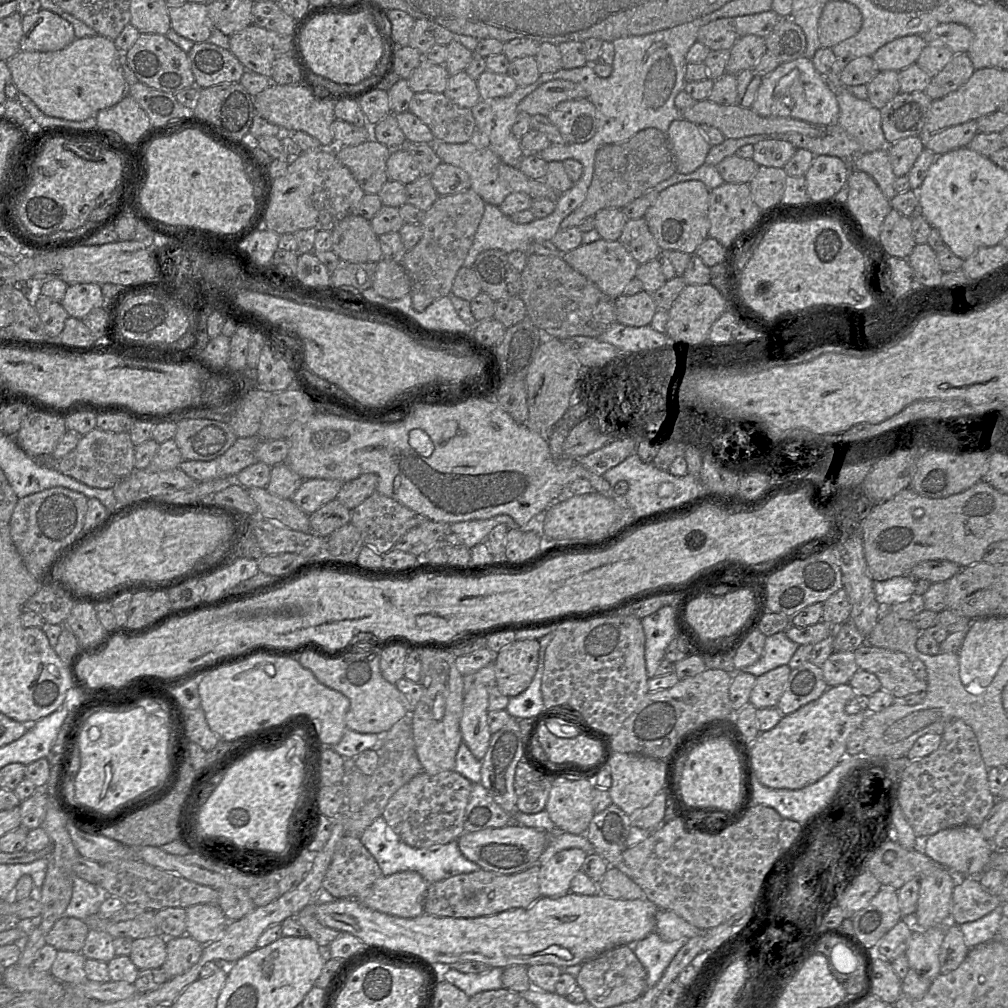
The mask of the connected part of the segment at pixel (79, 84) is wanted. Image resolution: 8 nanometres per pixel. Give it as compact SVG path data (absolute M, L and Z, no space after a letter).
M101 35L75 39L66 48L54 52L20 51L7 62L11 82L19 93L29 97L46 116L69 121L85 121L103 109L116 105L128 94L128 84L122 73L122 54L113 40Z

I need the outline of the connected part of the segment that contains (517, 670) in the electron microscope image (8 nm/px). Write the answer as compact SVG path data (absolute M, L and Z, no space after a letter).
M515 640L498 652L497 658L494 662L494 684L503 695L509 698L515 697L529 687L537 671L539 648L539 640Z

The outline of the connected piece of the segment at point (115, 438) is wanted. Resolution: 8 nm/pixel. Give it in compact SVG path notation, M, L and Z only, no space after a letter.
M94 428L80 436L74 450L62 457L57 470L87 486L99 489L114 488L134 471L135 446L127 432L106 432Z

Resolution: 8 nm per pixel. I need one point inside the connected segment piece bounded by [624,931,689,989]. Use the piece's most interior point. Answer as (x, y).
(655, 954)

